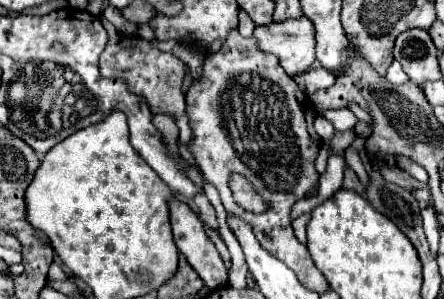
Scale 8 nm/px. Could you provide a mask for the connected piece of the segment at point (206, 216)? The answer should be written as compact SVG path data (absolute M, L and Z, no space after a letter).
M204 192L202 194L198 194L196 198L194 198L194 202L198 204L198 208L200 208L200 220L204 222L204 226L208 226L210 230L220 230L220 226L218 226L218 220L216 220L216 212L214 212L214 208L212 208L212 204L208 202L208 198L204 196Z

